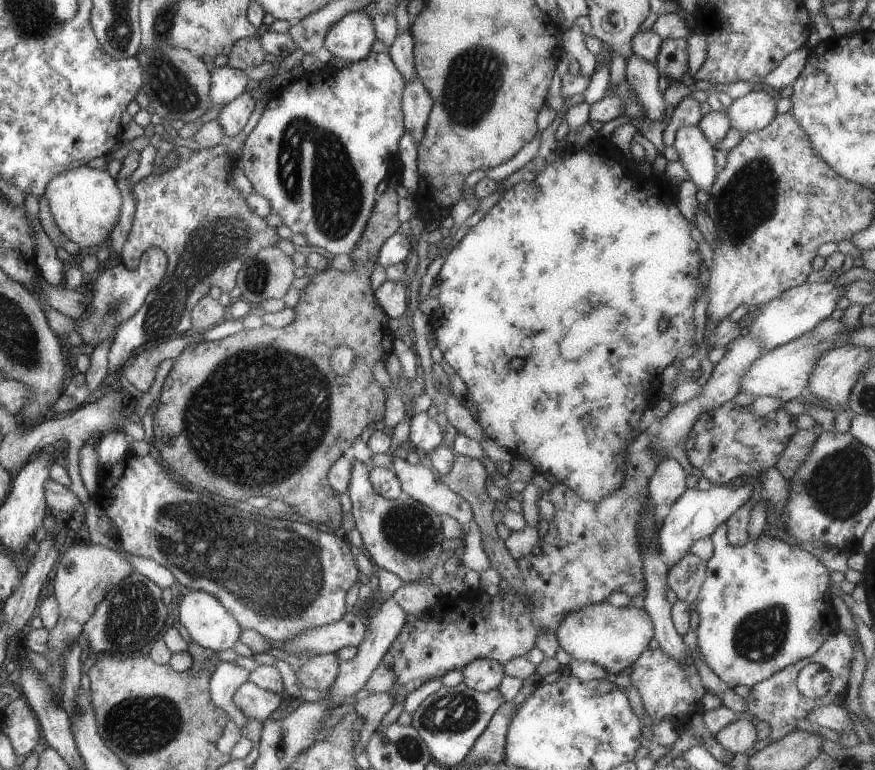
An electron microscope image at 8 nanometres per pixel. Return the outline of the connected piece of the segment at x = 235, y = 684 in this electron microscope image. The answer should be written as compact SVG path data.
M220 662L216 671L212 674L210 683L211 699L216 707L224 710L227 716L234 716L238 721L246 724L247 717L240 715L233 702L236 690L249 681L250 671L234 662Z

